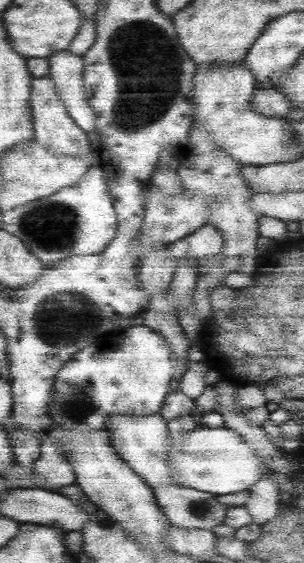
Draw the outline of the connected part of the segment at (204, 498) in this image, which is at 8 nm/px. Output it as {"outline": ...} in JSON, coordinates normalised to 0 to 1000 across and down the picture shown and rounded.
{"outline":[[[589,860],[503,867],[516,895],[576,938],[701,941],[740,931],[753,899],[707,888],[707,877],[602,867]]]}

